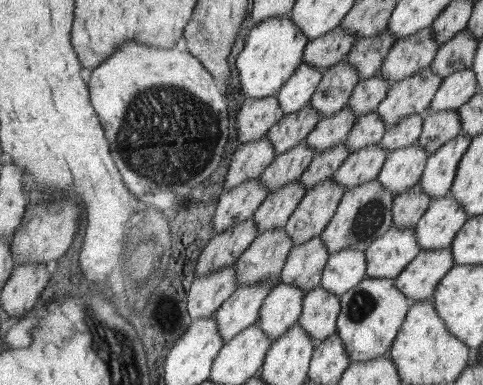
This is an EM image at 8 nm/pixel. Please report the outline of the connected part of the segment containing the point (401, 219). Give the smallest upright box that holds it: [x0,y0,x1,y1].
[393,182,433,227]

